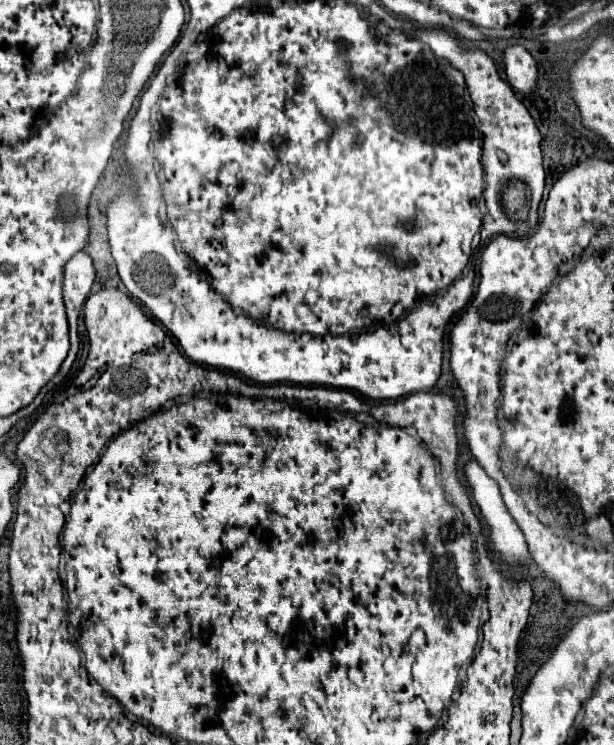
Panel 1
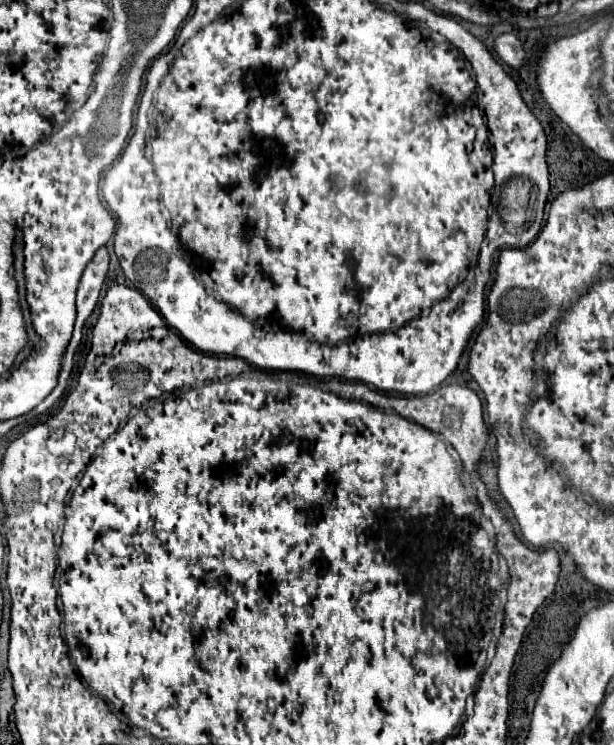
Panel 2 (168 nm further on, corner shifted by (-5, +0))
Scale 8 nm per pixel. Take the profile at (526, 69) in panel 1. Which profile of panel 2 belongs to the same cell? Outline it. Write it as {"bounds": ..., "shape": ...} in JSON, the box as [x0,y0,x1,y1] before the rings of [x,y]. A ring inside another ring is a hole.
{"bounds":[494,34,524,68],"shape":[[[500,34],[494,40],[494,50],[500,56],[500,60],[512,68],[520,68],[524,62],[524,48],[514,34]]]}

